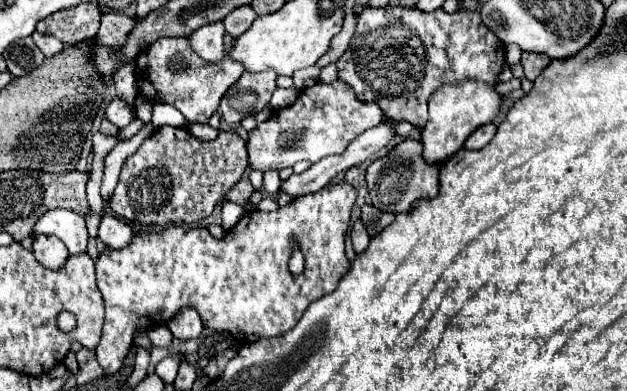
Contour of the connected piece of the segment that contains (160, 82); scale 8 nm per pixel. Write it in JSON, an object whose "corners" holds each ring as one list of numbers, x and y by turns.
{"corners":[[184,37,158,39,146,47,138,59,138,89,152,101,164,101,174,105,190,123,206,123,214,111,218,111,222,95,244,73,244,65,226,55,226,61,210,63,198,57]]}

